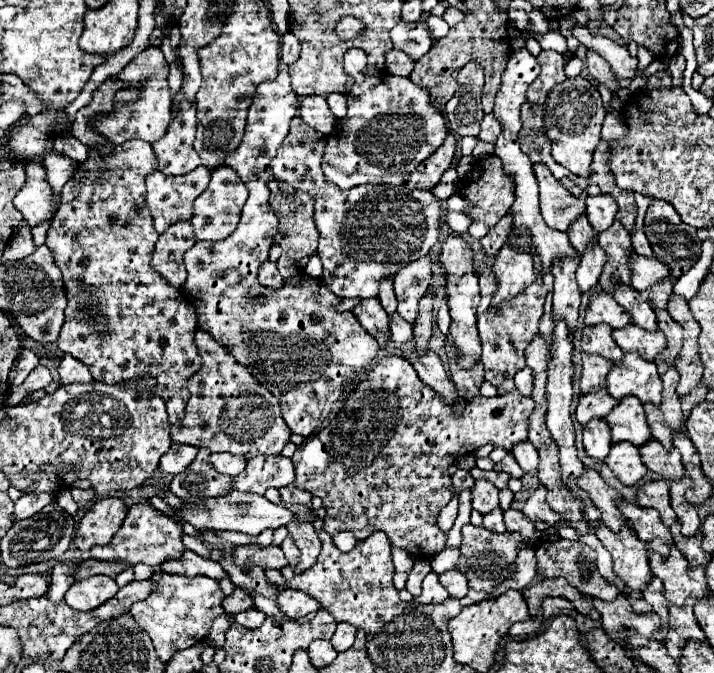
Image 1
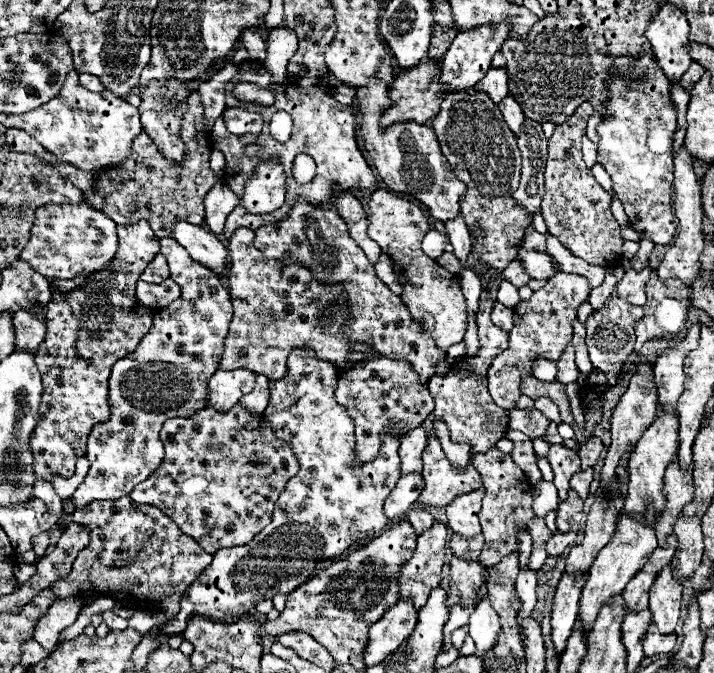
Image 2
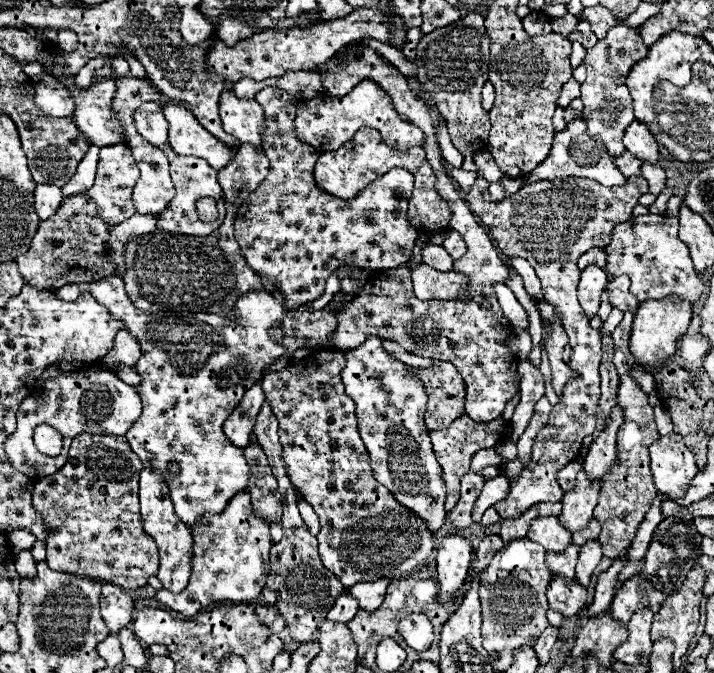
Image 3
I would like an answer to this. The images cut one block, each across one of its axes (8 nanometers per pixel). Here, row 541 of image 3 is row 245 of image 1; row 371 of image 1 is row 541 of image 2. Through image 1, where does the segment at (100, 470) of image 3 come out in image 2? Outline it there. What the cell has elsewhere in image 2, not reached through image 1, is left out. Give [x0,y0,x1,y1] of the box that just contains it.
[52,496,212,622]

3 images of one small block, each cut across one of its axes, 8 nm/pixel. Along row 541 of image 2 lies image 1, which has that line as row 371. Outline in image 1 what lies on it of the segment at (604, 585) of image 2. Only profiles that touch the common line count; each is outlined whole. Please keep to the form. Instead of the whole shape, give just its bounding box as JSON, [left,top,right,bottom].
[606,352,662,406]

